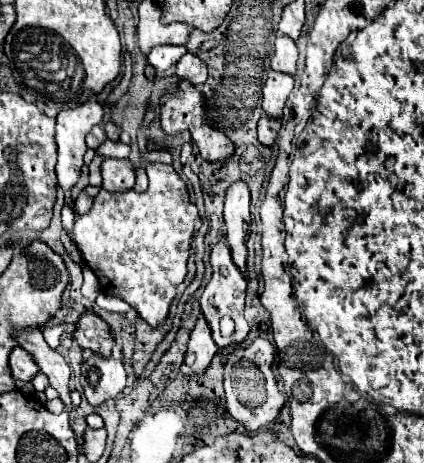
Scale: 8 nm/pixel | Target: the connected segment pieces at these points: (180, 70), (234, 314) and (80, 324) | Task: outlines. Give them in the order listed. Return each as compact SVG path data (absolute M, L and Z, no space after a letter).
M186 52L176 64L176 76L178 80L188 80L192 86L198 86L206 82L206 66L198 56Z
M220 238L216 246L212 246L210 254L210 266L212 266L212 278L204 288L204 294L200 298L200 306L204 312L206 322L210 324L212 338L218 344L218 348L226 348L232 344L240 344L246 334L250 332L248 322L244 320L244 292L246 292L246 278L232 262L232 252L226 242L226 238Z
M84 312L78 320L76 320L76 330L74 330L74 340L82 346L82 348L90 348L92 352L98 352L102 356L110 356L112 352L112 334L108 324L98 318L94 312Z

